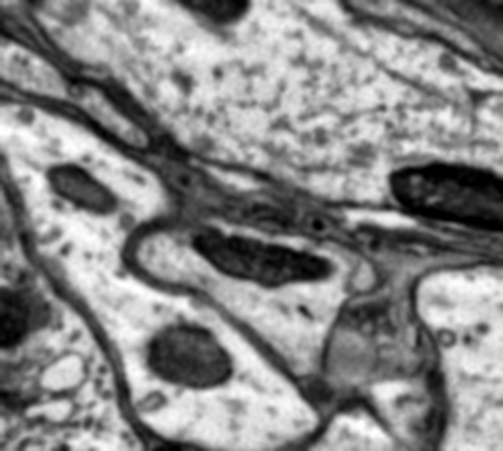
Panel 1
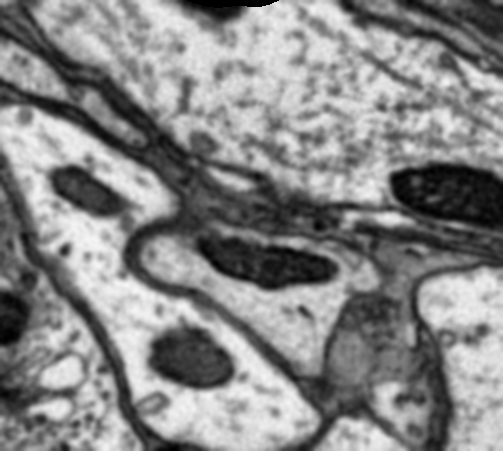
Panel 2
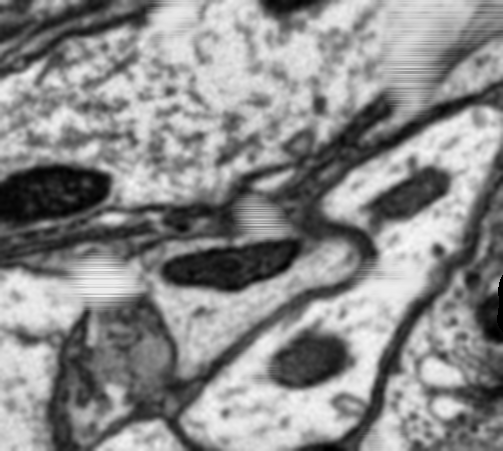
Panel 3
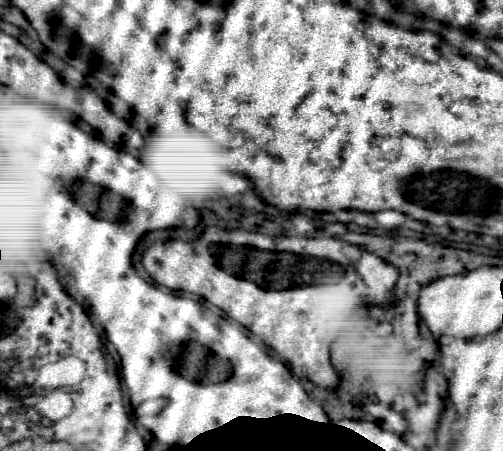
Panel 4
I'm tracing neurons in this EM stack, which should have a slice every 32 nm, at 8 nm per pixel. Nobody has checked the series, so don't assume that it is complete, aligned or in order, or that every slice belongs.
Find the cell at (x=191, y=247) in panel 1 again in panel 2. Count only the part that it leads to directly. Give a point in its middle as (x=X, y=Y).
(x=290, y=291)

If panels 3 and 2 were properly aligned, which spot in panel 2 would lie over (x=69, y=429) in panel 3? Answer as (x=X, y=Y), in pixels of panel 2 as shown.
(x=433, y=429)

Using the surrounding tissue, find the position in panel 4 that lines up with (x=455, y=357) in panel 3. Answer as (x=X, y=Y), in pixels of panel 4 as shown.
(x=47, y=357)

